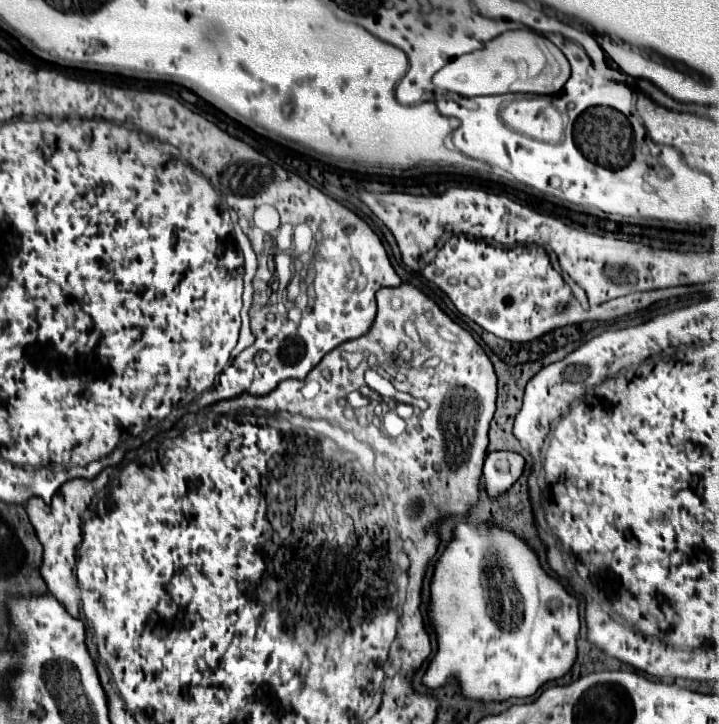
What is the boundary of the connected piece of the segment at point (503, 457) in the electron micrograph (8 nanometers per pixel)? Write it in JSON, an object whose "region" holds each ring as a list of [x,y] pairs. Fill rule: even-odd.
{"region":[[[493,451],[485,459],[483,477],[491,497],[507,491],[523,473],[525,459],[515,451]]]}

